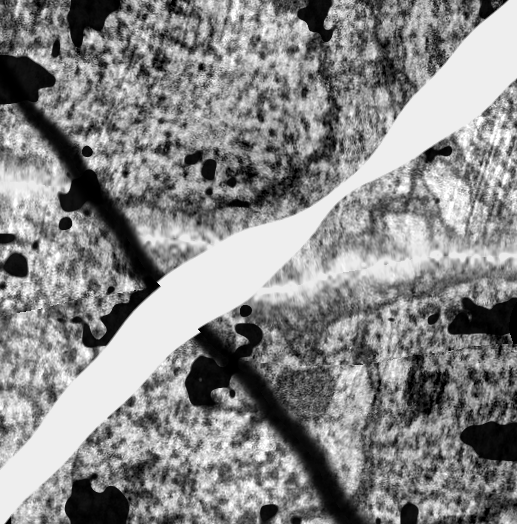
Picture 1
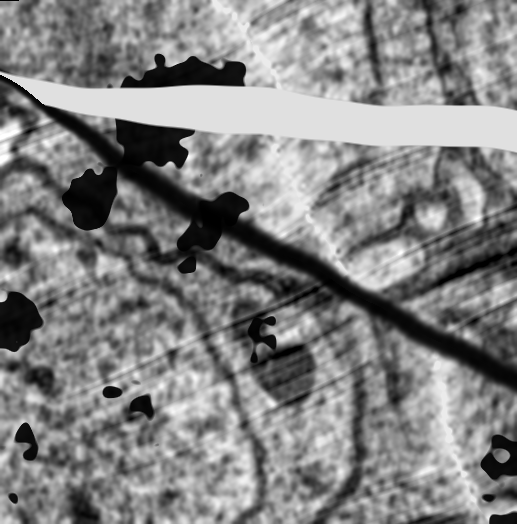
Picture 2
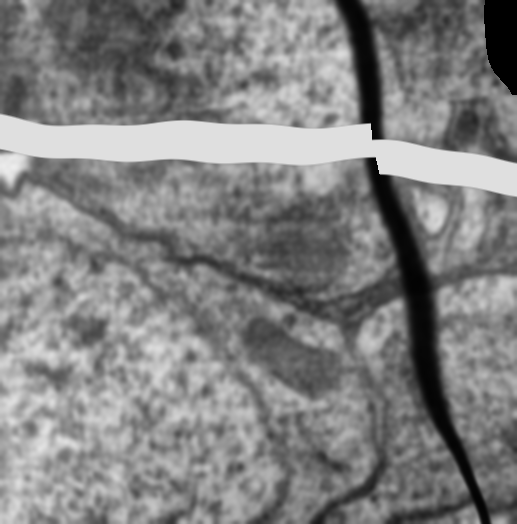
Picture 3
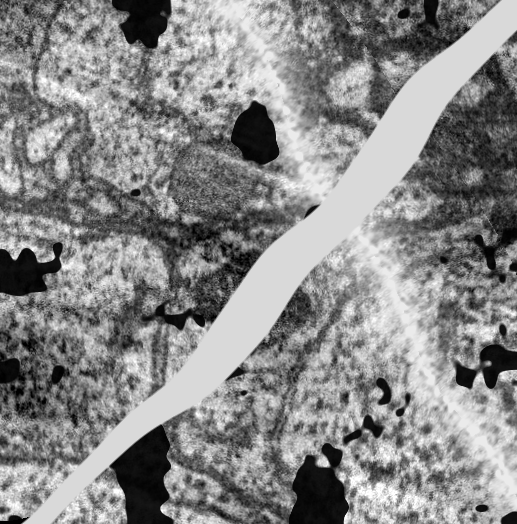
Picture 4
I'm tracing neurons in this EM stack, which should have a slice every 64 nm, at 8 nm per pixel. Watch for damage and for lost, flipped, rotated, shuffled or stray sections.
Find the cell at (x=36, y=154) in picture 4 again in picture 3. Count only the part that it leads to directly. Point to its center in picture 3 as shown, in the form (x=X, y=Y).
(x=432, y=211)

